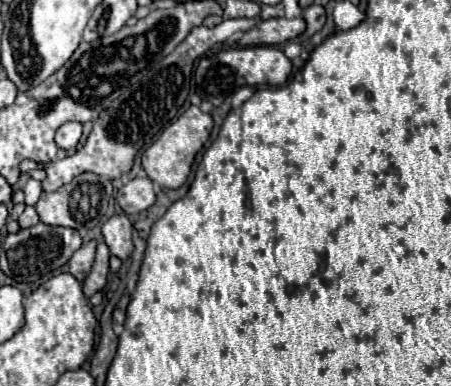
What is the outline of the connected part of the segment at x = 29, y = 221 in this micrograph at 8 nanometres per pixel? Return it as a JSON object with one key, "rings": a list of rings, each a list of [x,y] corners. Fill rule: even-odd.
{"rings":[[[27,207],[27,209],[21,213],[21,217],[19,217],[17,221],[19,221],[21,227],[33,227],[33,225],[39,223],[39,215],[37,215],[35,207]]]}

